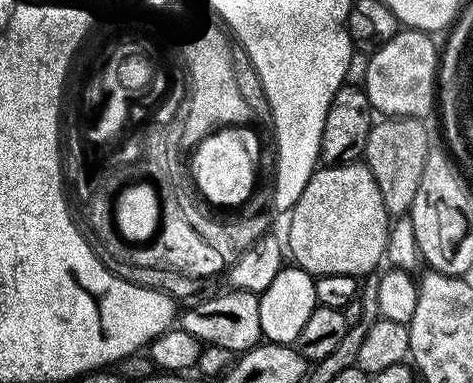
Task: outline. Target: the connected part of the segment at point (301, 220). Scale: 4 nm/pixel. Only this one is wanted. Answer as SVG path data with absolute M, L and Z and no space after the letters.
M354 162L343 166L323 167L316 170L314 177L306 186L301 201L292 210L293 227L290 235L290 256L296 266L314 275L315 278L325 276L366 277L378 272L379 266L387 258L387 243L393 224L393 216L385 209L385 201L381 197L381 189L373 177L373 173L362 162Z

